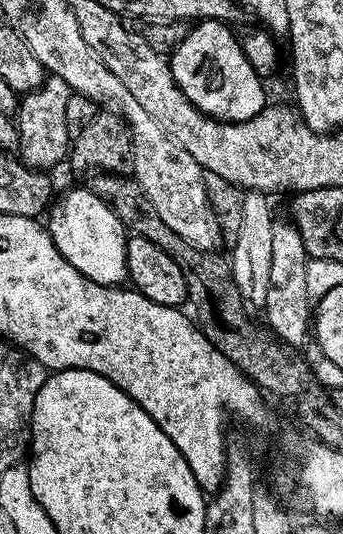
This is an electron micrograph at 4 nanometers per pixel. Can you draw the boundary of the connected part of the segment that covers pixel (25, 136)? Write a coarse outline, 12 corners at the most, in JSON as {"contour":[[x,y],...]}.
{"contour":[[48,76],[20,100],[18,156],[51,171],[69,153],[72,89]]}

